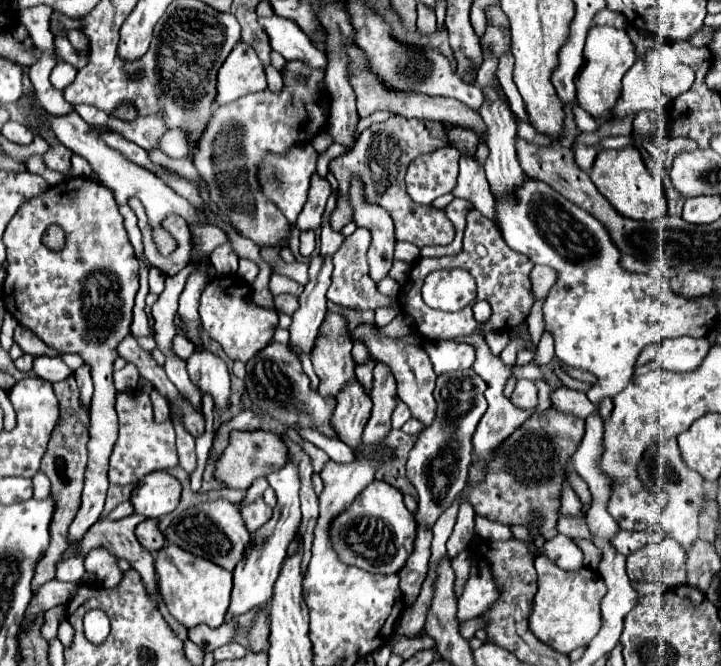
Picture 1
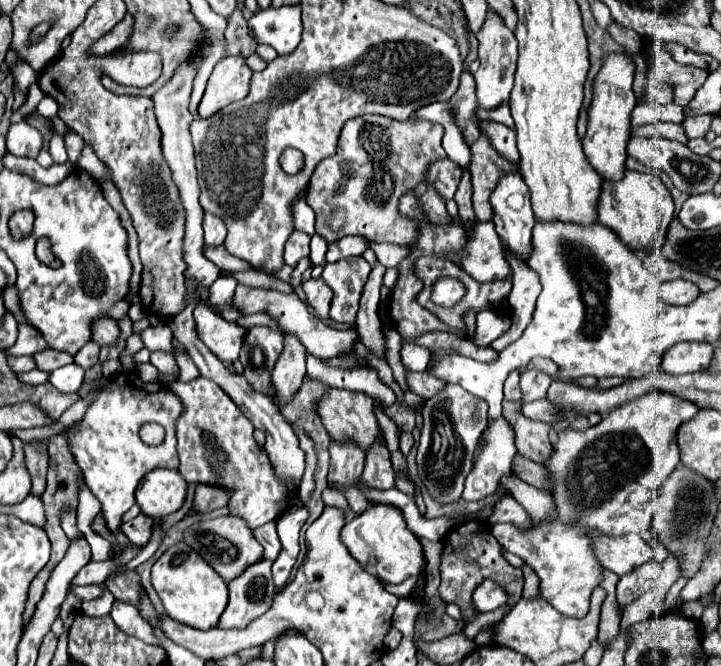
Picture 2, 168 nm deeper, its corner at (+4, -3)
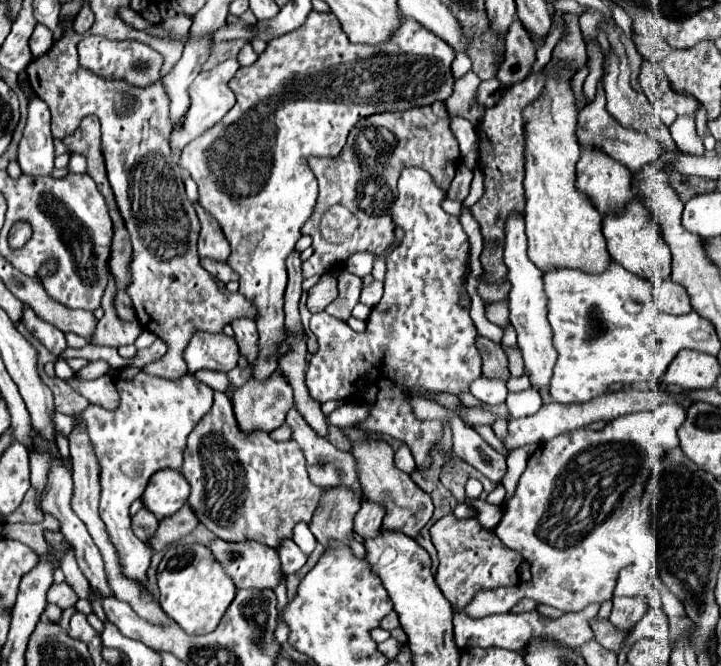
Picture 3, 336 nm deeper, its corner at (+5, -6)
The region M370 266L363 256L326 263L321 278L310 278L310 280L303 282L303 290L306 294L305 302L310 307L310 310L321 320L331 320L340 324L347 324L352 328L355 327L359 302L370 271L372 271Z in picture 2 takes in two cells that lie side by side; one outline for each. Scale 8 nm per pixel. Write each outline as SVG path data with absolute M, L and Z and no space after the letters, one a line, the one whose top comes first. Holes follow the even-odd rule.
M363 256L326 263L321 278L333 291L329 311L331 321L355 327L359 302L368 281L371 265Z
M323 278L306 280L303 282L303 290L306 294L305 302L310 310L321 320L330 320L329 311L333 298L333 291L325 283Z

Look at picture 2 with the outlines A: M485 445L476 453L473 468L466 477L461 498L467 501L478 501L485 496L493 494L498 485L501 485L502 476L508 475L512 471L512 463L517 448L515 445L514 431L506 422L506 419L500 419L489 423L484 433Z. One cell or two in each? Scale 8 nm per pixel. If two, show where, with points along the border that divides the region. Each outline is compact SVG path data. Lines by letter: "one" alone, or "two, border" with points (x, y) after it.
A: one

